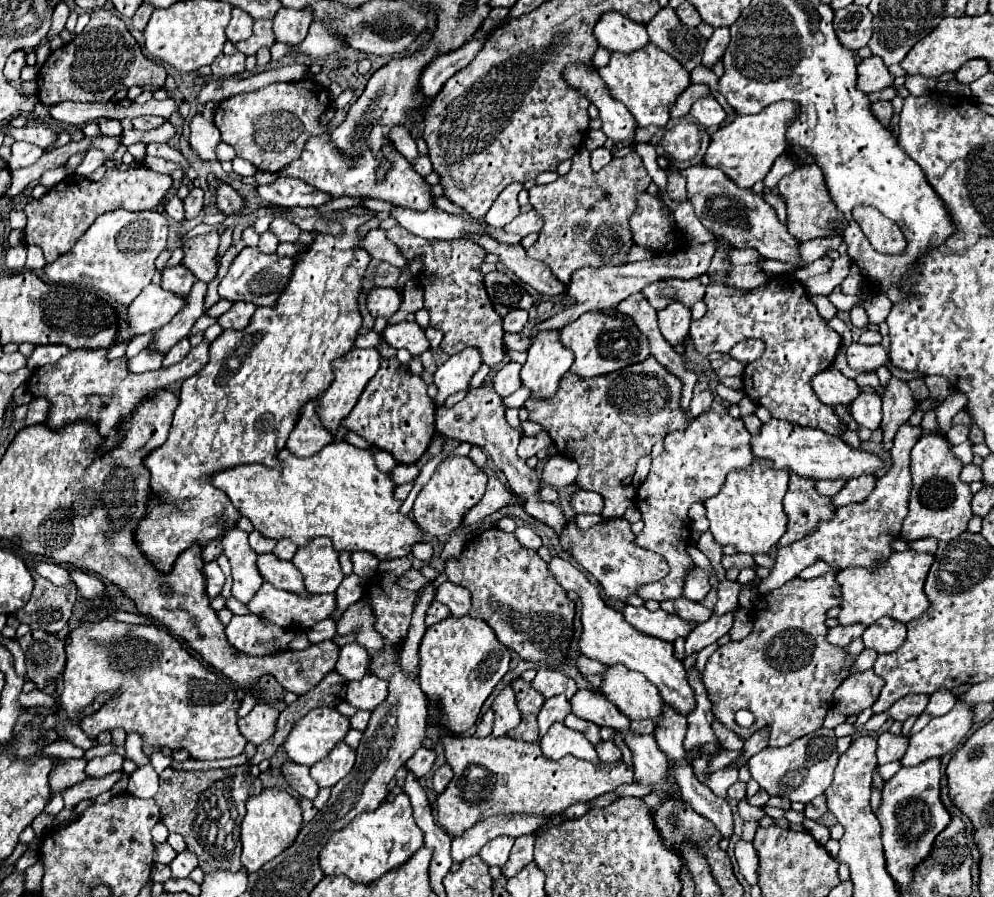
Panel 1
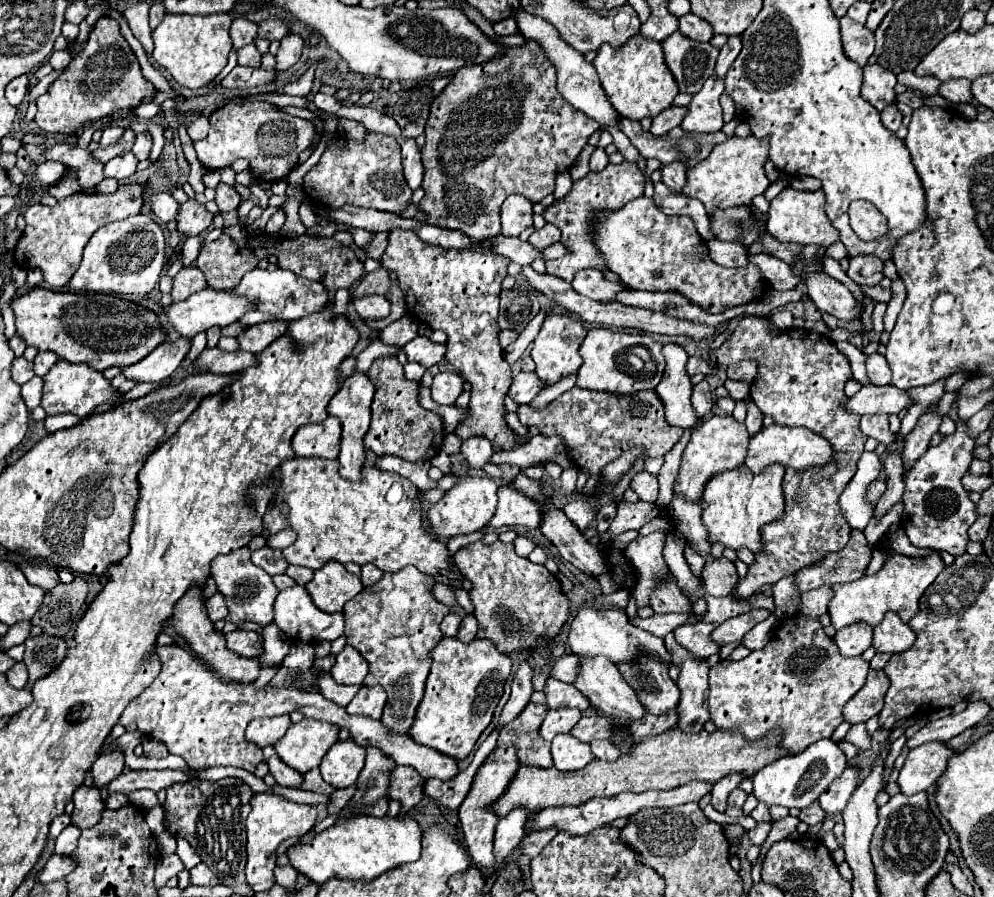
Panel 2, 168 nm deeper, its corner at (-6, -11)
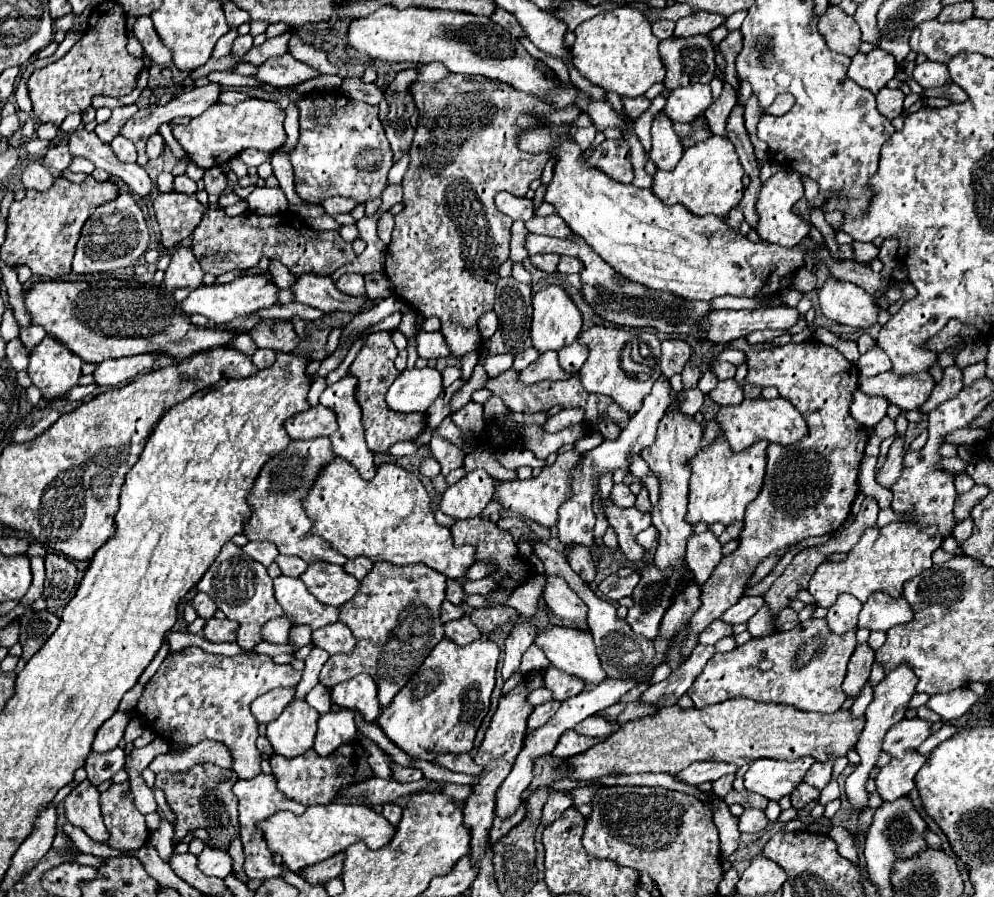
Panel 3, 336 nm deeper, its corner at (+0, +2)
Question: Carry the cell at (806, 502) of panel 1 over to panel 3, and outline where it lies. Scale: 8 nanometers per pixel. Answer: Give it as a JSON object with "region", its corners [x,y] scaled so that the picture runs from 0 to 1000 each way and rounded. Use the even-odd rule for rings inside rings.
{"region":[[[751,378],[732,382],[748,389],[753,402],[751,425],[767,431],[783,431],[785,440],[801,452],[807,460],[817,498],[773,498],[773,518],[767,547],[751,565],[748,592],[742,612],[726,621],[706,659],[706,674],[694,692],[690,715],[684,721],[686,732],[694,732],[702,719],[702,708],[716,692],[724,690],[730,679],[740,674],[748,661],[748,648],[761,630],[779,614],[799,608],[807,601],[841,592],[853,576],[857,559],[863,552],[863,523],[873,494],[873,480],[855,463],[859,436],[863,434],[863,411],[835,385],[823,380],[793,382],[787,387],[771,387],[767,382],[753,385]]]}

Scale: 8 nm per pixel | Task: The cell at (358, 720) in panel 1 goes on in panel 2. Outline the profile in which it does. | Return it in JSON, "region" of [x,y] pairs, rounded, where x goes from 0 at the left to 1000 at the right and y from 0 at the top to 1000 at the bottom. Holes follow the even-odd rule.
{"region":[[[177,718],[157,720],[155,729],[163,738],[161,751],[139,778],[135,778],[127,787],[119,805],[123,809],[137,807],[137,814],[141,818],[165,827],[171,841],[183,843],[195,858],[205,858],[211,854],[237,854],[256,861],[260,849],[264,849],[264,836],[260,836],[254,827],[247,827],[245,814],[249,805],[254,805],[256,800],[284,798],[298,792],[308,800],[326,803],[348,812],[354,825],[362,832],[386,832],[386,836],[390,836],[390,841],[394,841],[400,852],[419,856],[427,867],[451,870],[461,863],[457,845],[414,827],[412,821],[402,823],[402,818],[390,818],[384,805],[366,798],[354,798],[344,787],[328,780],[320,771],[302,771],[294,765],[270,765],[270,769],[258,769],[254,763],[225,760],[215,754],[199,734]]]}

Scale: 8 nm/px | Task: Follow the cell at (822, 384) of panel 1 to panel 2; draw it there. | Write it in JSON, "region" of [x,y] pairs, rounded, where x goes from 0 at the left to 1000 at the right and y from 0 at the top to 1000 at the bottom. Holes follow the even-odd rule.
{"region":[[[871,428],[863,439],[853,444],[849,455],[857,462],[903,462],[915,453],[915,444],[901,430],[879,430]]]}

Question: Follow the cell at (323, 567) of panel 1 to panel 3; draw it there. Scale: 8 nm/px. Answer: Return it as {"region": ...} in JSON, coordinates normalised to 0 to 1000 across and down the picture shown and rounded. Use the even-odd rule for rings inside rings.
{"region":[[[326,625],[312,628],[302,643],[310,659],[328,674],[346,674],[362,657],[362,648],[352,643],[342,630],[332,630]]]}

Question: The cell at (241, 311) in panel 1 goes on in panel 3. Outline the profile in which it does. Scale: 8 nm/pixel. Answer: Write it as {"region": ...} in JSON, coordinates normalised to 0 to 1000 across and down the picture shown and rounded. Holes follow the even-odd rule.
{"region":[[[264,358],[252,369],[252,376],[260,387],[294,394],[300,387],[300,373],[290,358]]]}

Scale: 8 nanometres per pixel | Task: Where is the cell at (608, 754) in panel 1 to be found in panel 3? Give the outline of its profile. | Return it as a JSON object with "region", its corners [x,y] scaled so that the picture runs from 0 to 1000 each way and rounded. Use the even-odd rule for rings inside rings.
{"region":[[[596,797],[590,799],[588,804],[584,804],[577,815],[581,815],[584,819],[594,819],[594,822],[614,822],[618,813],[614,813],[614,808],[610,808],[610,802]]]}

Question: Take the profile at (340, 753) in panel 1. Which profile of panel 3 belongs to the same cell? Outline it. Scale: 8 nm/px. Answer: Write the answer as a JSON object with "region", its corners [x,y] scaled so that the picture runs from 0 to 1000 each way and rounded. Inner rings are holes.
{"region":[[[354,790],[330,793],[320,802],[320,817],[316,824],[316,837],[320,842],[330,842],[348,826],[358,824],[358,806]]]}

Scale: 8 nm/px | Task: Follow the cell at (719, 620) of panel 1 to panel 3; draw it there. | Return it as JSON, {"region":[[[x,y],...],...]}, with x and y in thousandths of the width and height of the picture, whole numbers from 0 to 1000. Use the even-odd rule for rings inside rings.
{"region":[[[746,666],[738,677],[734,677],[728,686],[726,686],[726,692],[734,695],[734,697],[740,697],[740,695],[751,695],[757,686],[763,683],[763,679],[769,674],[769,668],[767,666]]]}

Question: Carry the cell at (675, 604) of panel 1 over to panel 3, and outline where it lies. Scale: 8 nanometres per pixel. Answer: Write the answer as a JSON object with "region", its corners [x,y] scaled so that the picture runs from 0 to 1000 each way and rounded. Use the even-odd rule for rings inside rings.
{"region":[[[612,554],[610,563],[608,563],[608,574],[610,574],[614,588],[618,588],[620,596],[622,596],[624,612],[628,614],[628,619],[638,628],[646,628],[646,623],[650,623],[648,621],[650,614],[648,614],[648,610],[644,610],[638,603],[638,599],[640,599],[640,594],[644,594],[656,585],[654,572],[646,572],[640,565],[624,567]]]}

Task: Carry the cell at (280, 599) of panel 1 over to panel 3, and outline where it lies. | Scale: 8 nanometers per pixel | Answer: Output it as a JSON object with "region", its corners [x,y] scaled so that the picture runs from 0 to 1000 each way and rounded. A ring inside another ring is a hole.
{"region":[[[282,641],[276,645],[278,670],[288,681],[288,688],[298,697],[312,697],[314,701],[332,697],[340,692],[342,679],[334,674],[324,674],[302,645]]]}

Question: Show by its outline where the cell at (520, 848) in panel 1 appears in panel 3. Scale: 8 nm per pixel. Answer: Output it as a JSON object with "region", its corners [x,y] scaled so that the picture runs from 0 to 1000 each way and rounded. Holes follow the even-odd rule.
{"region":[[[553,884],[551,886],[551,893],[549,893],[549,897],[547,897],[547,909],[545,909],[545,913],[549,915],[549,918],[555,918],[555,915],[559,915],[561,911],[563,911],[563,906],[567,906],[571,900],[575,897],[575,891],[573,891],[573,886],[569,886],[569,884]]]}

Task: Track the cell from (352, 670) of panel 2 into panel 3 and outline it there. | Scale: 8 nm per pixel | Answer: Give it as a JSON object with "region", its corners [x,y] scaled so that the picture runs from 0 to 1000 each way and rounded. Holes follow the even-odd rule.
{"region":[[[338,692],[334,697],[318,701],[314,706],[314,717],[336,730],[336,728],[352,728],[356,724],[358,712],[354,710],[354,703],[346,695]]]}

